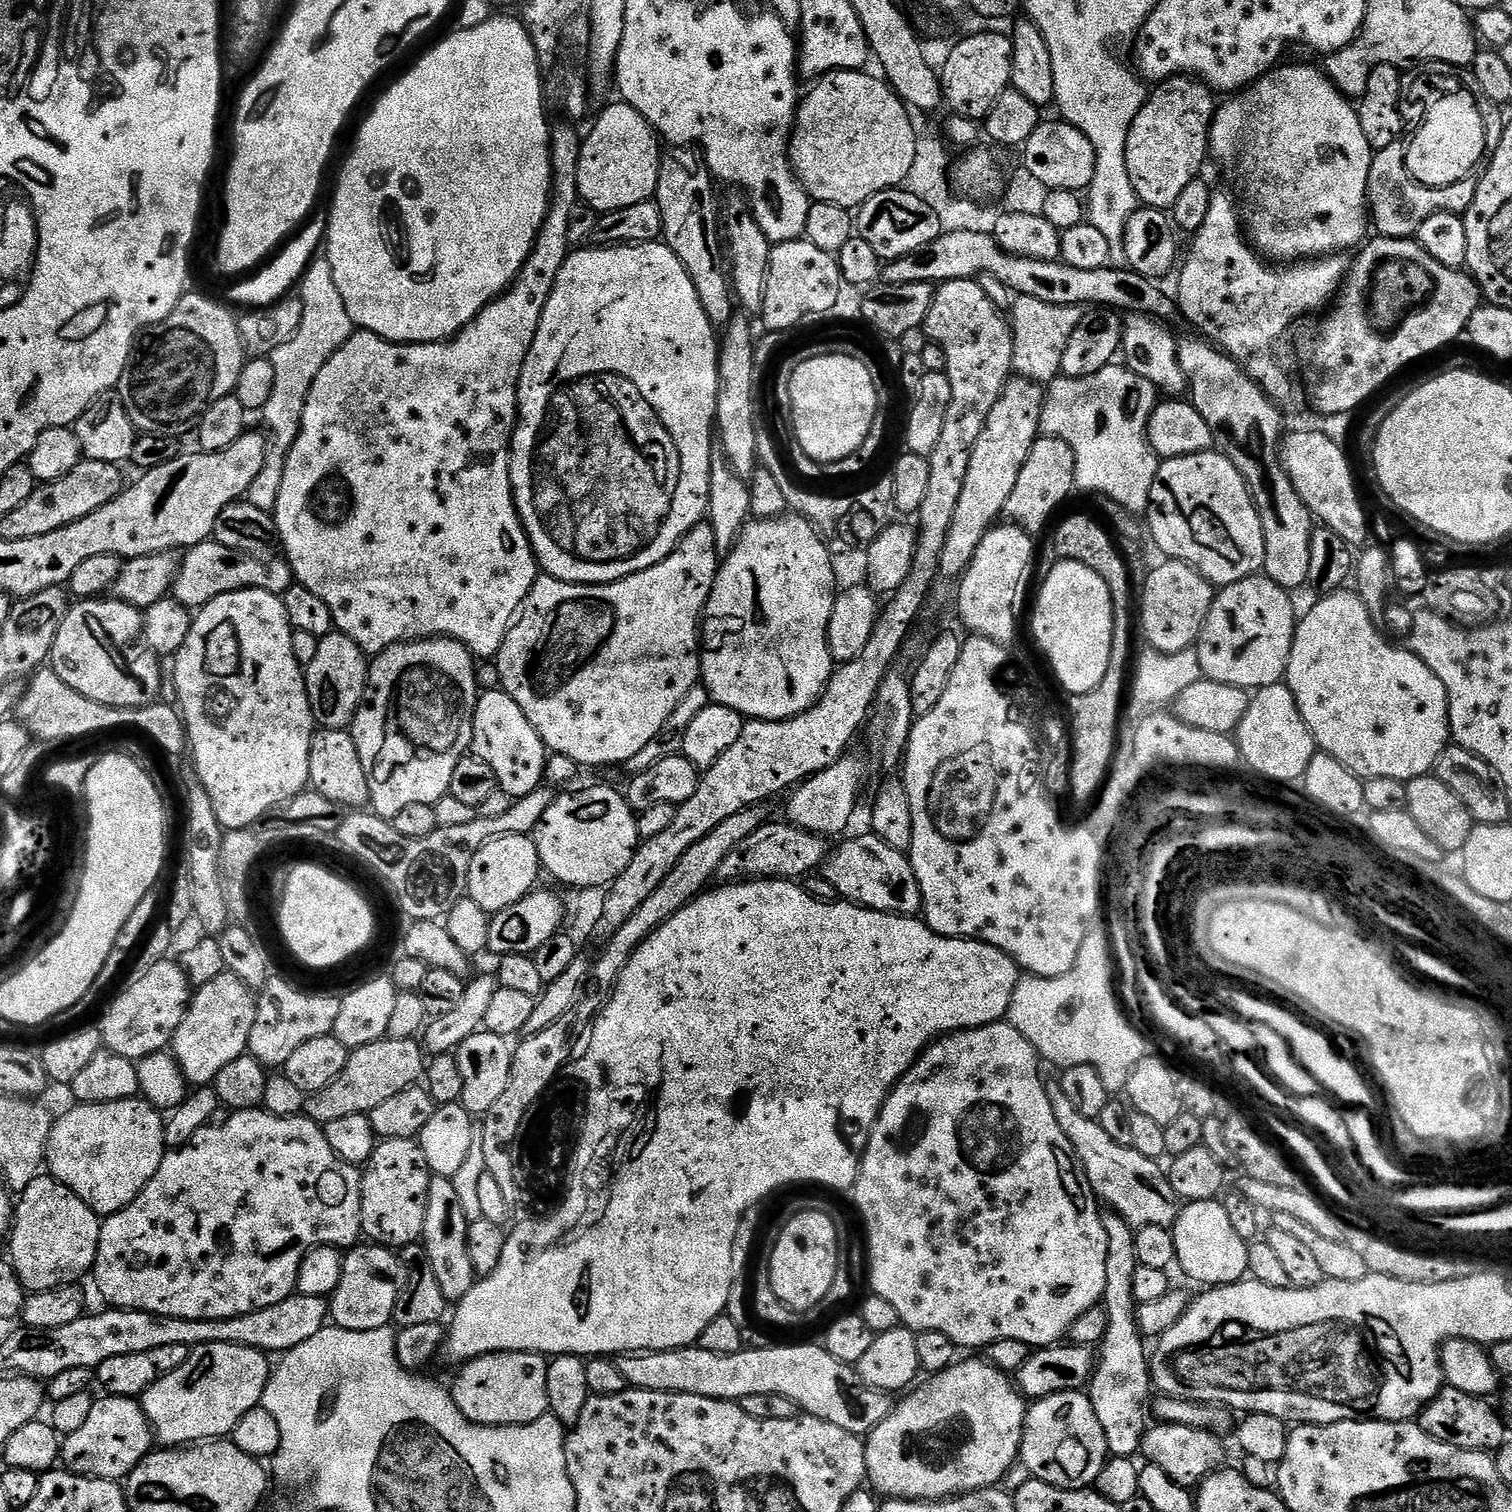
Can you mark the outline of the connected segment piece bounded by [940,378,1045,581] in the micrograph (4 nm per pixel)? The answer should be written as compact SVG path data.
M1012 378L1004 387L998 402L994 402L994 410L990 410L990 418L986 418L986 426L974 446L974 454L970 454L970 471L966 474L962 495L958 498L958 507L954 509L954 522L950 522L950 534L946 534L946 546L942 546L940 576L943 579L955 581L964 575L984 535L1004 516L1004 507L1010 499L1014 485L1018 483L1018 474L1022 474L1022 466L1026 466L1026 458L1030 458L1030 450L1040 436L1044 393L1045 389L1032 380Z

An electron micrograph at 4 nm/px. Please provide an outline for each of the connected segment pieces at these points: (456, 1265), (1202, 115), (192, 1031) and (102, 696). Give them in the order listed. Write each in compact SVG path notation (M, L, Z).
M433 1176L426 1202L422 1243L426 1254L430 1254L430 1266L434 1266L438 1286L442 1286L442 1294L449 1302L466 1298L466 1294L470 1294L478 1279L474 1262L470 1262L468 1225L468 1219L462 1210L462 1201L458 1199L458 1190L454 1190L454 1182L447 1176Z
M1174 76L1170 80L1165 80L1159 85L1160 88L1149 95L1148 101L1142 106L1142 110L1138 110L1138 118L1134 118L1134 122L1130 126L1130 134L1126 138L1126 174L1130 174L1130 186L1134 186L1136 191L1136 199L1141 205L1149 208L1161 210L1171 210L1174 202L1178 202L1178 198L1182 194L1185 186L1190 186L1190 182L1194 182L1200 175L1200 167L1204 164L1204 159L1207 161L1210 156L1210 137L1212 135L1212 118L1218 107L1217 101L1214 99L1214 93L1203 80L1193 78L1191 76Z
M227 970L193 993L187 1014L183 1016L172 1043L172 1054L189 1085L211 1085L222 1069L245 1055L255 1013L253 991L237 975Z
M115 598L81 599L73 603L64 615L62 626L54 638L50 667L67 686L73 687L94 702L120 708L140 708L155 704L160 700L160 687L166 678L165 673L160 673L161 661L147 650L139 652L138 649L132 648L128 652L128 647L135 640L141 639L143 630L144 618L141 609Z

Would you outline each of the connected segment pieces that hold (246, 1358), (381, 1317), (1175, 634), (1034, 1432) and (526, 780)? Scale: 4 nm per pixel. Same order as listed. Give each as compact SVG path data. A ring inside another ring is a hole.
M198 1344L189 1351L186 1362L174 1370L174 1374L166 1374L150 1390L146 1390L142 1397L144 1413L152 1424L152 1430L157 1441L160 1440L165 1449L171 1450L187 1445L189 1442L216 1442L221 1438L231 1437L234 1426L250 1410L254 1410L263 1401L264 1391L268 1385L270 1375L269 1357L263 1352L254 1350L250 1346L237 1344Z
M365 1243L365 1248L356 1246L344 1256L342 1282L338 1282L335 1292L330 1297L330 1320L335 1327L346 1330L378 1330L393 1323L392 1315L400 1292L408 1281L408 1268L400 1261L399 1255L387 1246Z
M1165 559L1162 566L1151 569L1144 580L1144 593L1138 596L1138 624L1144 627L1144 636L1148 639L1147 647L1154 652L1178 654L1193 647L1199 641L1200 631L1204 629L1210 606L1214 599L1214 586L1206 577L1181 560Z
M1083 1391L1079 1392L1063 1392L1062 1394L1054 1394L1053 1396L1047 1396L1041 1400L1035 1401L1028 1409L1028 1417L1024 1423L1024 1437L1020 1443L1020 1454L1018 1457L1019 1463L1024 1463L1024 1468L1028 1471L1027 1475L1034 1480L1041 1480L1047 1484L1053 1484L1059 1488L1088 1488L1095 1485L1098 1474L1102 1470L1102 1466L1106 1461L1110 1459L1110 1453L1108 1451L1108 1443L1106 1442L1106 1434L1102 1430L1102 1422L1098 1422L1098 1414L1094 1410L1092 1405L1092 1399Z
M481 691L477 695L471 751L494 770L499 791L507 796L525 796L545 783L546 749L542 738L522 714L522 706L506 691Z

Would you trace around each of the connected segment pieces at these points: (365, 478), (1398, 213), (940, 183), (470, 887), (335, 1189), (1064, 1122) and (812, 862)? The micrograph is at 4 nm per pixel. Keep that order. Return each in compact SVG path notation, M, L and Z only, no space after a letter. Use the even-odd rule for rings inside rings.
M563 122L564 124L553 123L550 131L552 134L552 166L554 169L554 195L552 198L552 207L548 209L548 220L542 226L540 238L536 242L536 249L532 251L532 256L528 259L524 266L524 271L516 278L516 283L512 285L508 291L502 293L497 300L491 300L487 306L475 316L457 336L451 340L441 340L439 344L396 344L392 340L384 340L378 334L373 332L365 332L363 330L353 331L352 337L346 341L339 350L330 358L330 362L326 362L326 366L322 366L322 370L318 370L318 378L314 378L314 382L310 386L310 394L306 398L306 406L302 414L302 422L300 423L300 433L294 442L294 446L290 450L290 454L286 458L286 466L282 474L282 490L278 490L278 502L276 503L276 535L278 537L279 547L284 547L283 555L286 557L289 566L292 568L292 574L295 583L306 586L306 590L310 590L313 594L318 594L318 598L322 598L322 602L326 602L326 606L330 606L330 614L335 631L346 634L355 642L355 644L363 650L365 654L375 654L377 652L385 652L390 646L401 644L407 640L431 640L438 636L446 636L449 640L457 640L471 650L473 657L479 658L481 661L491 661L500 652L502 642L506 638L509 628L512 627L517 619L518 613L524 607L524 599L532 592L532 587L538 575L538 565L536 556L532 553L532 543L528 540L528 535L524 533L524 523L520 520L520 515L516 509L516 500L512 497L512 479L510 478L510 453L512 451L512 431L516 429L518 419L518 405L516 395L518 394L518 386L520 385L520 375L524 369L526 362L526 354L530 354L530 346L534 346L534 334L538 334L538 326L542 322L542 310L546 310L546 302L550 302L550 294L554 290L554 282L558 282L558 270L562 270L562 266L566 262L572 240L572 215L576 212L576 204L578 205L578 193L576 190L576 171L578 170L578 158L580 157L580 146L582 143L581 133L576 133L571 123Z
M1400 142L1379 149L1373 155L1368 179L1368 210L1375 231L1382 236L1403 240L1415 237L1422 222L1426 222L1426 218L1434 214L1467 212L1468 207L1474 202L1477 186L1477 181L1472 178L1454 182L1444 188L1431 188L1423 185L1408 173L1405 149L1405 145Z
M924 128L917 129L914 164L911 167L910 174L904 179L903 191L922 198L922 202L926 202L938 214L939 224L943 231L992 235L997 225L999 213L996 210L988 209L991 207L952 192L950 185L950 156L948 160L947 143L942 138L941 140L924 131Z
M496 836L487 840L470 862L466 894L482 910L495 914L514 906L523 896L537 887L536 879L542 876L536 841L532 836Z
M263 1107L241 1108L231 1113L232 1117L220 1125L219 1122L198 1130L190 1142L180 1148L165 1151L162 1162L150 1178L148 1185L121 1212L115 1212L100 1225L100 1241L96 1263L91 1275L96 1276L96 1288L105 1300L105 1305L112 1308L133 1308L139 1312L162 1314L170 1318L186 1318L187 1320L229 1320L242 1314L250 1314L254 1310L266 1310L266 1306L274 1306L287 1296L296 1292L298 1270L302 1266L302 1258L310 1250L321 1246L331 1246L348 1250L361 1239L360 1231L360 1178L361 1169L354 1164L347 1164L334 1150L330 1150L330 1142L326 1142L326 1134L321 1125L301 1114L299 1116L275 1116L265 1112Z
M1049 1083L1047 1089L1050 1106L1054 1110L1054 1118L1058 1118L1058 1126L1062 1126L1062 1134L1066 1134L1066 1138L1070 1138L1076 1156L1080 1159L1080 1165L1084 1168L1086 1178L1092 1183L1092 1190L1097 1197L1105 1205L1108 1203L1107 1207L1118 1213L1125 1222L1132 1225L1133 1229L1146 1226L1171 1228L1178 1218L1182 1201L1179 1196L1174 1194L1168 1181L1167 1171L1163 1167L1159 1168L1161 1165L1157 1161L1146 1158L1146 1154L1138 1154L1138 1150L1134 1150L1131 1146L1122 1142L1114 1142L1114 1138L1110 1138L1110 1134L1106 1134L1106 1130L1102 1130L1099 1120L1091 1120L1086 1118L1086 1114L1078 1114L1078 1110L1074 1110L1070 1098L1066 1098L1066 1094L1062 1094L1059 1083Z
M791 822L784 824L761 824L754 834L750 834L726 858L722 858L718 876L724 882L740 882L745 878L759 878L762 880L791 880L807 877L815 873L823 865L829 851L830 844L823 836L815 836L813 832L807 832L797 828Z

